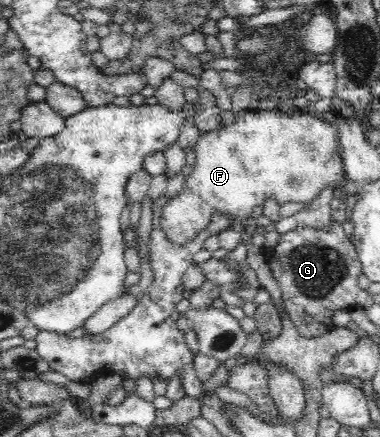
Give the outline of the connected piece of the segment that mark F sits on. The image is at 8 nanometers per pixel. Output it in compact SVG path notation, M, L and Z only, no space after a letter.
M297 109L292 114L280 110L239 110L234 113L230 125L218 125L214 130L199 134L194 151L197 155L192 172L185 178L180 192L163 207L160 223L166 238L175 243L187 243L211 223L213 211L232 215L239 220L249 218L253 207L263 205L274 197L279 204L306 203L313 201L323 187L333 187L336 195L343 191L355 192L357 186L347 180L344 161L339 157L339 125L336 116L303 112Z

